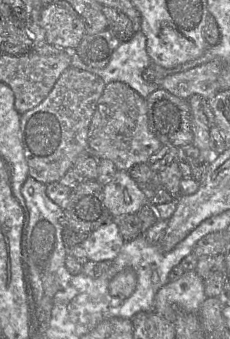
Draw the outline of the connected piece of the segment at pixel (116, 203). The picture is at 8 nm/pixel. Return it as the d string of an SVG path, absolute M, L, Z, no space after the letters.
M117 171L113 178L103 185L103 194L105 205L114 219L128 214L136 214L144 204L149 203L128 171Z

